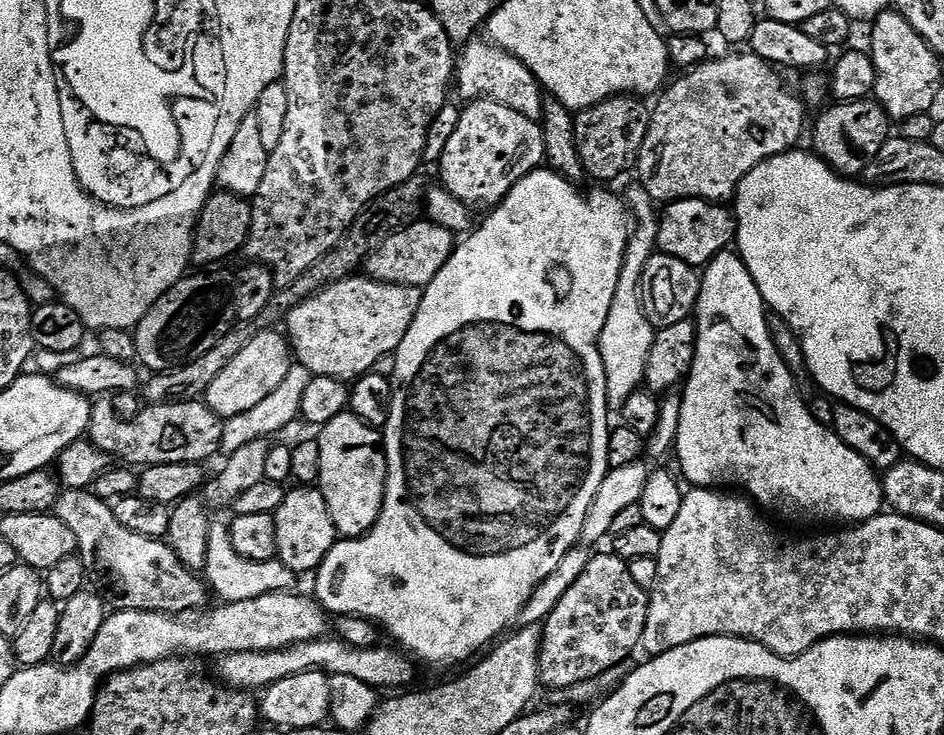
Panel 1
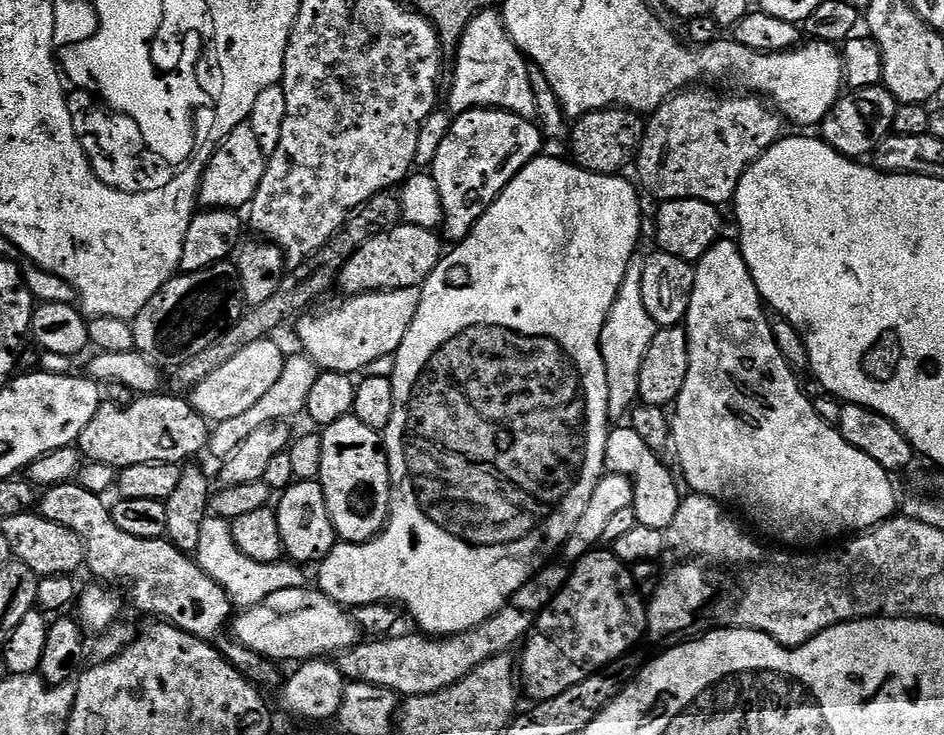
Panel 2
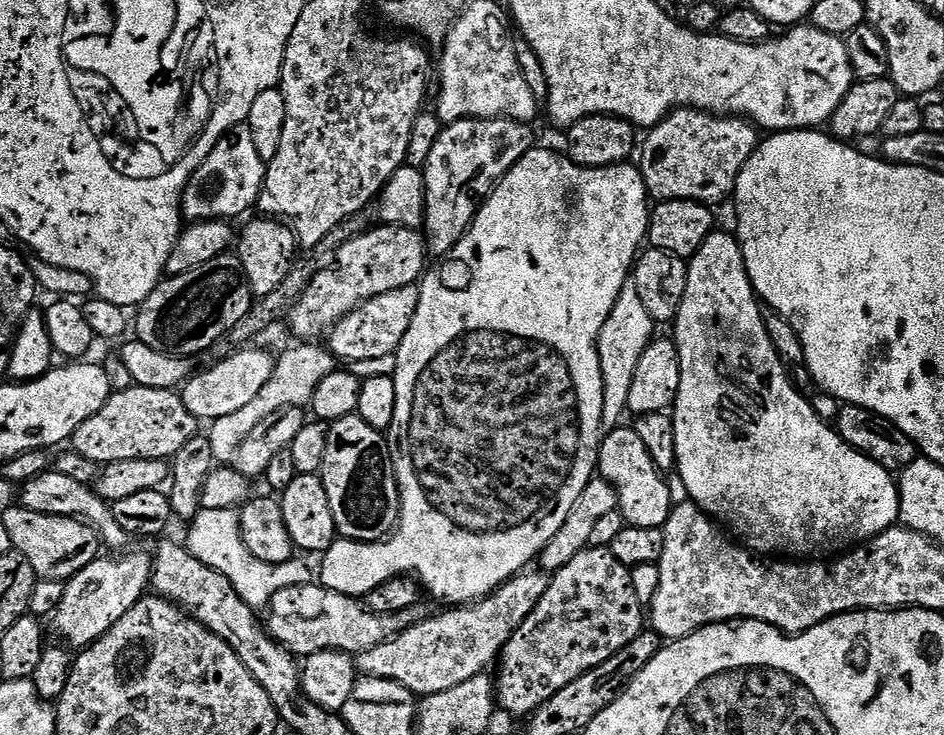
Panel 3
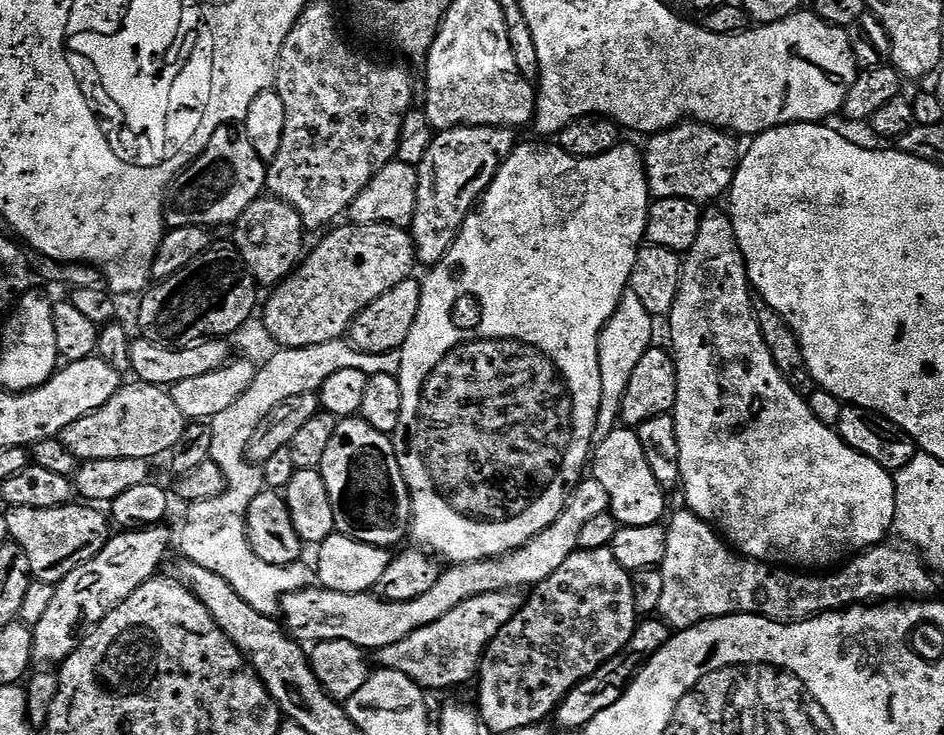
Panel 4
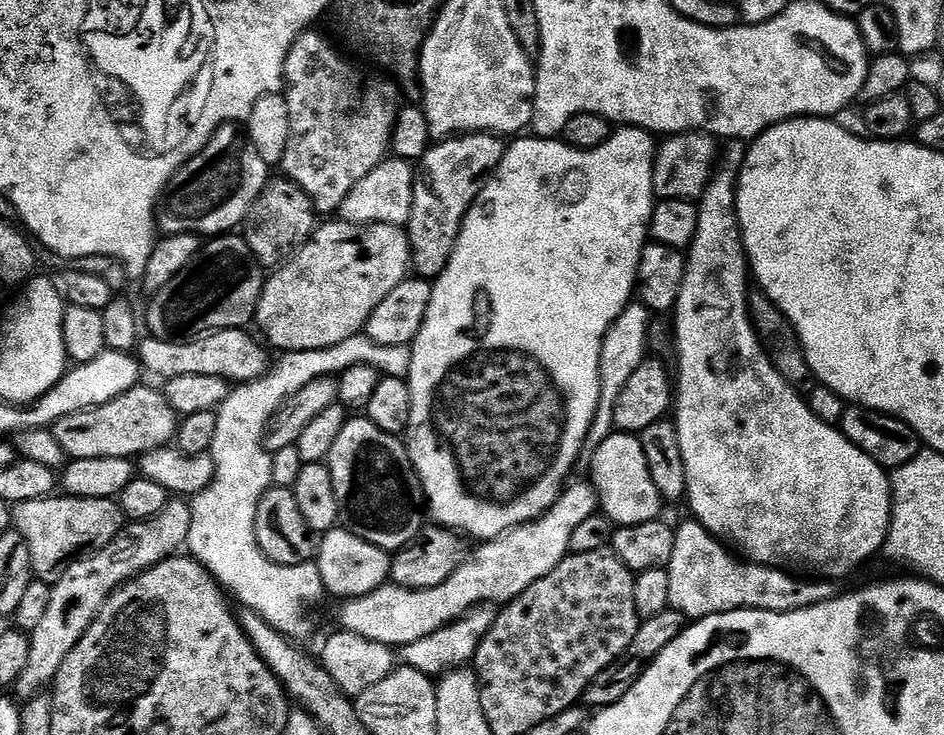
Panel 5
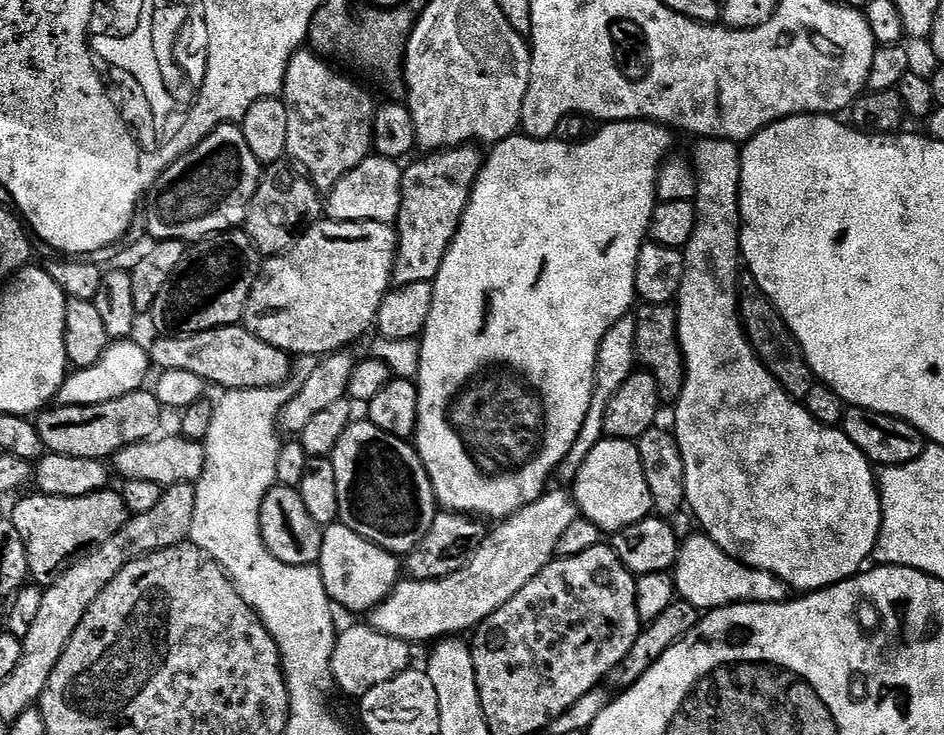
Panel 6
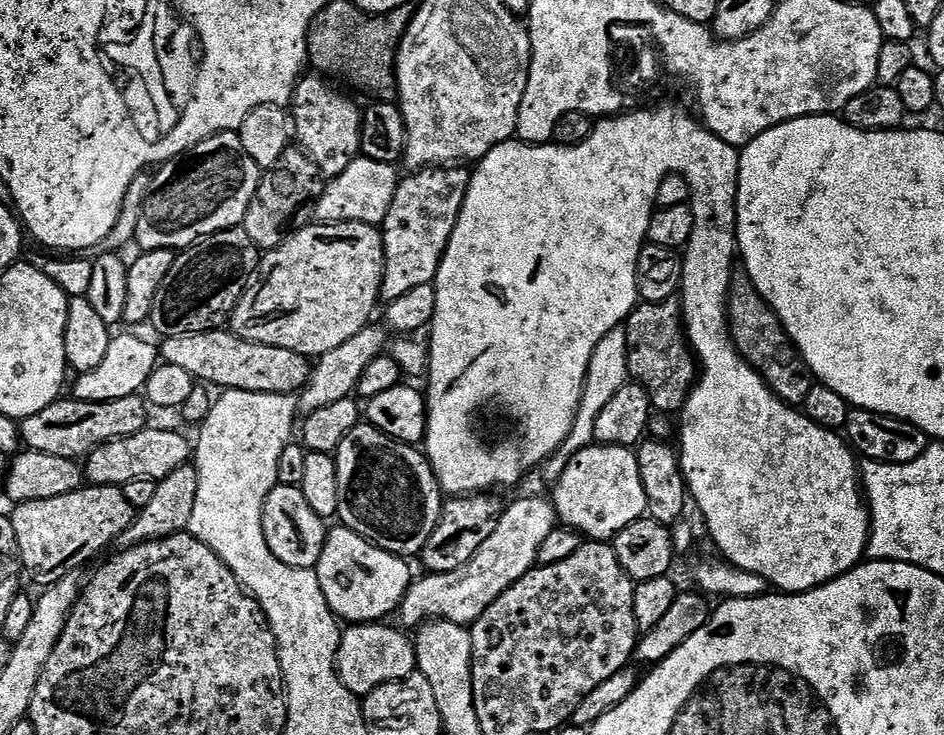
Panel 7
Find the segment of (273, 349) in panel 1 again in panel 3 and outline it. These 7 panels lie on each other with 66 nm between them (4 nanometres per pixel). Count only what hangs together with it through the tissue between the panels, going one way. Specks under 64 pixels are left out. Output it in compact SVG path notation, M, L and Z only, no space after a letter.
M248 346L230 356L217 359L213 368L208 368L205 372L197 371L183 385L184 405L186 410L190 410L190 414L196 416L197 421L211 422L218 418L226 418L226 414L242 410L242 406L247 406L249 402L254 402L254 398L260 396L266 382L270 382L270 374L276 361L273 353L263 352L256 347Z

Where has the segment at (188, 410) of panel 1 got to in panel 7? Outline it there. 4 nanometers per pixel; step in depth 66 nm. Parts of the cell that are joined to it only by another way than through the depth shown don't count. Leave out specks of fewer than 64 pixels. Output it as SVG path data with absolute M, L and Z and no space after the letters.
M139 395L114 398L110 402L61 398L46 406L46 410L38 410L38 414L19 421L20 438L25 449L79 461L106 442L141 432L149 423L148 412L149 405Z

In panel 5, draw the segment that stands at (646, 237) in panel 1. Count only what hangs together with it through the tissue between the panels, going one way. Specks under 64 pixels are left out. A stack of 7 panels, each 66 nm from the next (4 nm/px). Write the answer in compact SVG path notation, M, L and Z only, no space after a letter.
M639 302L629 303L622 315L613 322L604 335L602 354L599 358L599 378L600 394L598 410L594 414L594 422L586 434L586 442L580 451L579 467L584 470L591 469L594 454L606 442L606 438L614 431L614 406L618 402L618 394L622 394L622 389L626 382L630 382L630 375L638 370L638 366L646 359L649 351L648 329L650 327L650 313L643 304Z

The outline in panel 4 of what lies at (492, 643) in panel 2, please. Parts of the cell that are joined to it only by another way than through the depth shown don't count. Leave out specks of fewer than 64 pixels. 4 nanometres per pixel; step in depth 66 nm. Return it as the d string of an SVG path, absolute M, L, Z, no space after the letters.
M516 590L470 598L462 602L462 606L454 606L454 610L438 618L438 622L430 622L430 626L414 630L414 634L402 642L394 642L394 646L379 649L379 667L398 670L425 690L456 688L479 673L490 642L494 642L498 632L518 614L521 605L521 593Z

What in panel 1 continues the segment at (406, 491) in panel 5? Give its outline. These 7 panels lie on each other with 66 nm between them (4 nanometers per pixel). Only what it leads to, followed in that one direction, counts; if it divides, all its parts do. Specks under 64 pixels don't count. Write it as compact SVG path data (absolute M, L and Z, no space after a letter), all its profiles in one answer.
M348 410L323 425L319 432L322 466L318 487L326 498L326 506L330 506L330 518L334 518L341 537L364 536L376 525L384 508L388 460L384 457L381 433Z

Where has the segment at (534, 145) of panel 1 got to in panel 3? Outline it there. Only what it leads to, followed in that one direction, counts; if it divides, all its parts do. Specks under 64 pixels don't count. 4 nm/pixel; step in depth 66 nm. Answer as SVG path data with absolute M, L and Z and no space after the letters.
M499 116L493 120L459 120L441 127L438 142L423 166L424 222L426 248L439 258L447 257L466 235L478 206L500 184L501 178L537 143L533 125Z

